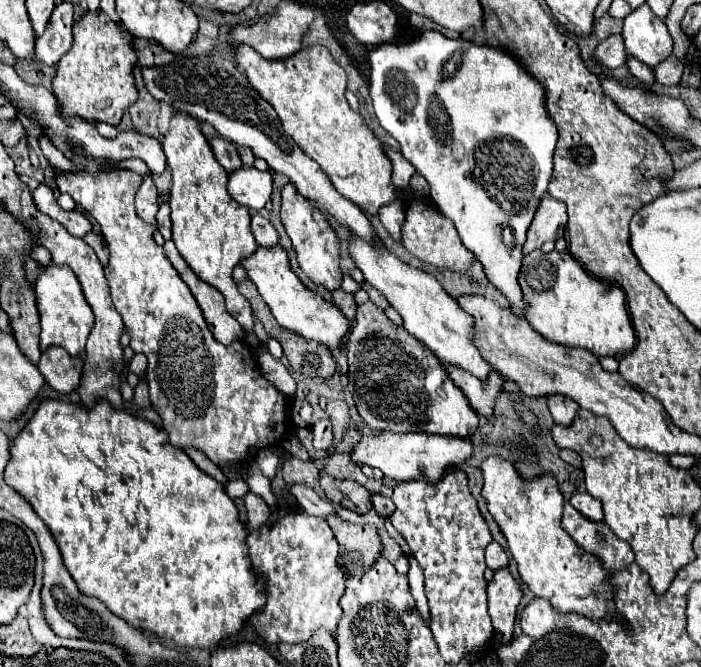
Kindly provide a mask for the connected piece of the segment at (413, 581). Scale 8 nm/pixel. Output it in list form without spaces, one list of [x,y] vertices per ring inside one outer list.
[[[410,556],[410,572],[408,572],[408,582],[410,582],[410,588],[412,588],[412,596],[418,604],[418,612],[422,614],[422,618],[426,620],[426,624],[430,626],[430,610],[428,610],[428,600],[426,600],[426,594],[424,594],[424,574],[418,566],[418,562]]]

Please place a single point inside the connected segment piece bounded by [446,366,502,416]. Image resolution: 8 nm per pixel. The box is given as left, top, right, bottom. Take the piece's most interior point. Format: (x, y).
(481, 399)

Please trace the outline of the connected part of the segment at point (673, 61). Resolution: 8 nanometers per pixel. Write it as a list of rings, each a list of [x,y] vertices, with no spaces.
[[[672,54],[672,56],[668,56],[662,64],[658,64],[656,66],[656,80],[660,82],[660,84],[680,84],[680,78],[682,78],[684,72],[684,64]]]

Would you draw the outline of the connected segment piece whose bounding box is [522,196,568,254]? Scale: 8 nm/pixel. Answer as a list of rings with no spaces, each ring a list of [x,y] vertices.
[[[550,196],[542,198],[542,204],[538,206],[538,212],[534,216],[534,222],[528,230],[528,240],[522,248],[524,254],[540,248],[548,240],[558,240],[564,236],[568,216],[566,206],[560,200],[554,200]]]

